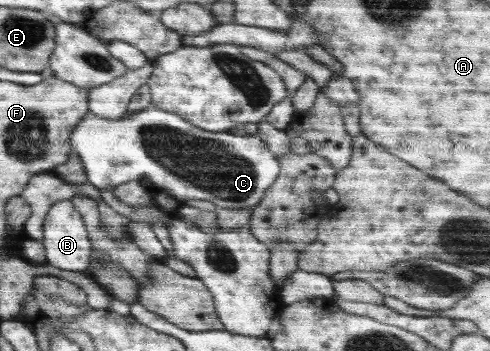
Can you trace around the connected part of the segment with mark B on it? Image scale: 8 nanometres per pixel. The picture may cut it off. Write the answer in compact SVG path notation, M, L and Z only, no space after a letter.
M62 200L51 204L43 221L44 236L40 242L45 251L45 260L50 266L60 270L72 270L72 272L84 272L88 270L89 257L91 256L91 244L88 232L81 228L81 224L73 203Z

